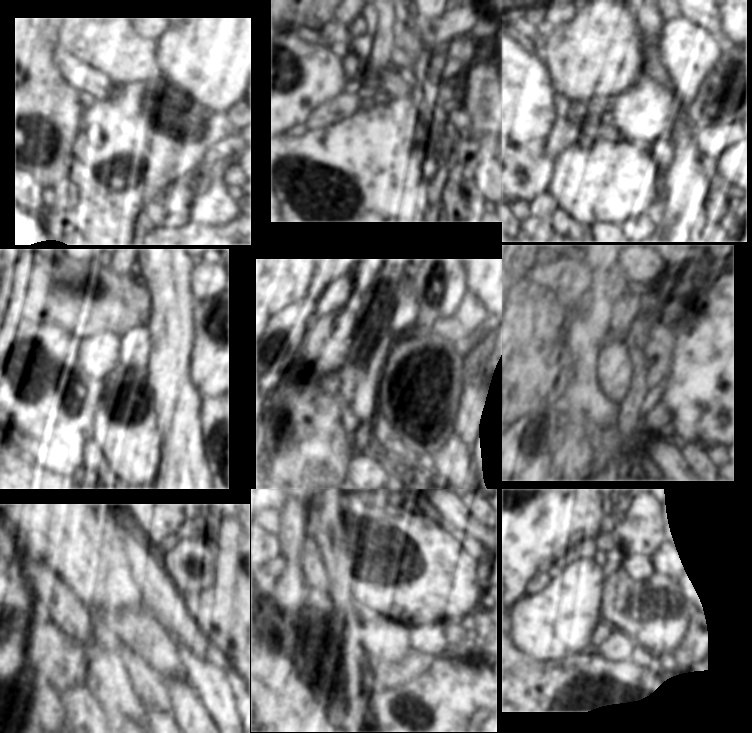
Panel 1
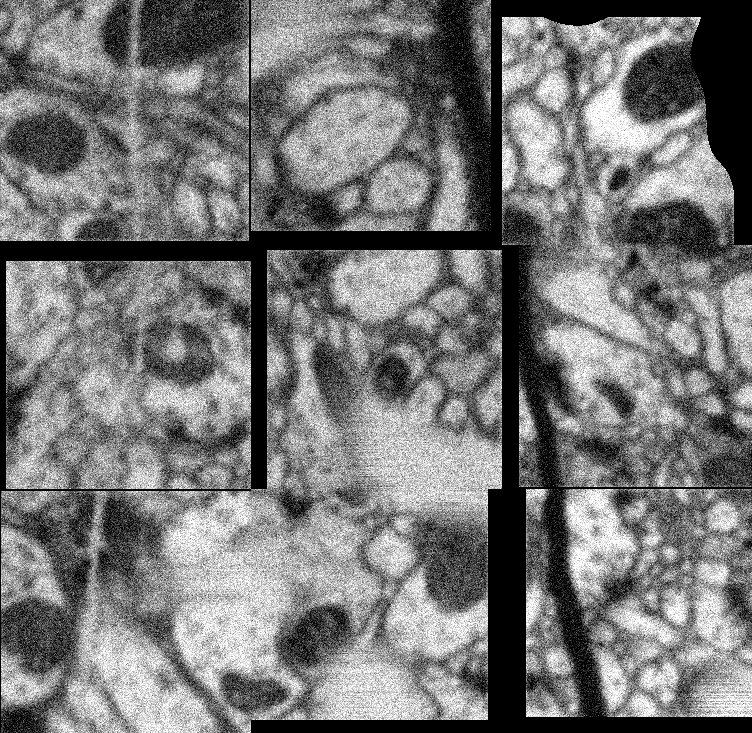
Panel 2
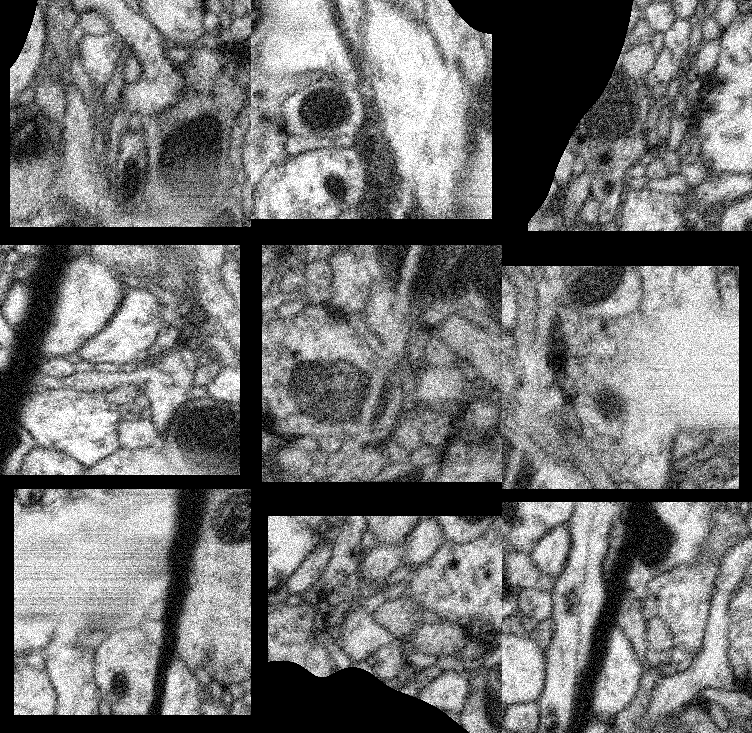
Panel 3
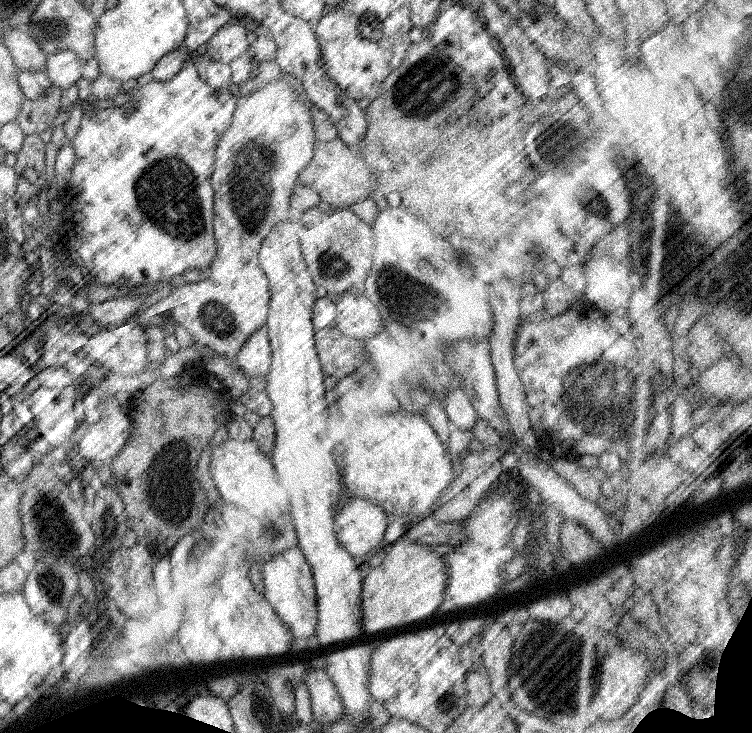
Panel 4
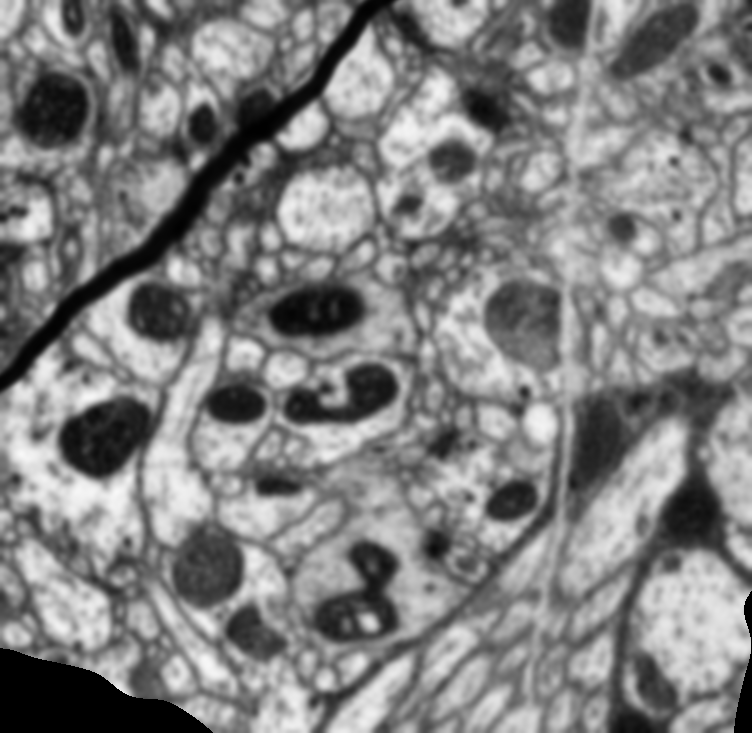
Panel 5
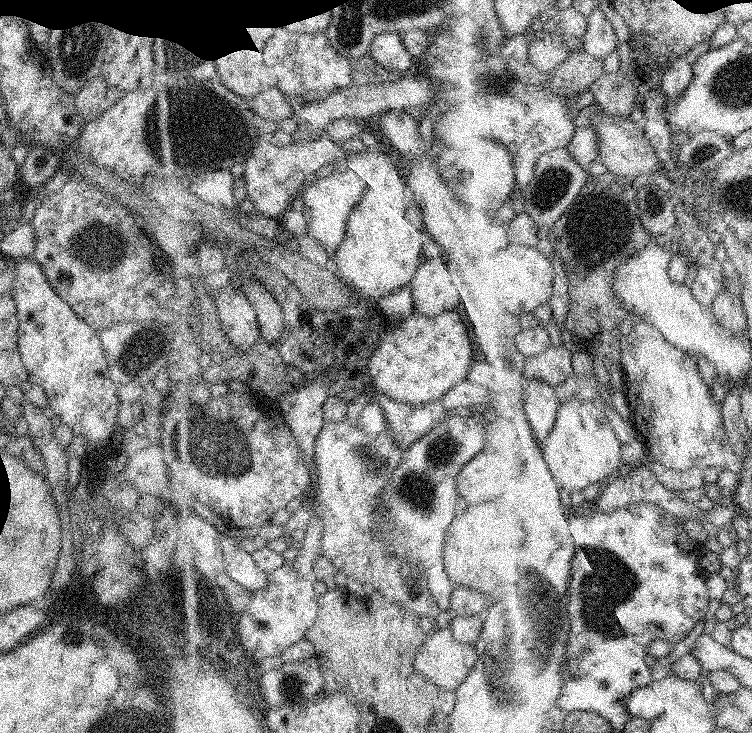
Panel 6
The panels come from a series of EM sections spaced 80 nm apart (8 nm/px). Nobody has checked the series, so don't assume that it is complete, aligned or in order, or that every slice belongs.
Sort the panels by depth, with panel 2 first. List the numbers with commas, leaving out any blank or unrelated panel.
2, 6, 3, 4, 1, 5

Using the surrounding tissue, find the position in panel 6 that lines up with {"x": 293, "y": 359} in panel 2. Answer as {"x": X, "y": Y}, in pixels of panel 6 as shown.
{"x": 319, "y": 462}

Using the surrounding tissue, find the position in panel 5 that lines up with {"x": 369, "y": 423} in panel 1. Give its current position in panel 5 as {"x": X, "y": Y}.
{"x": 95, "y": 151}

